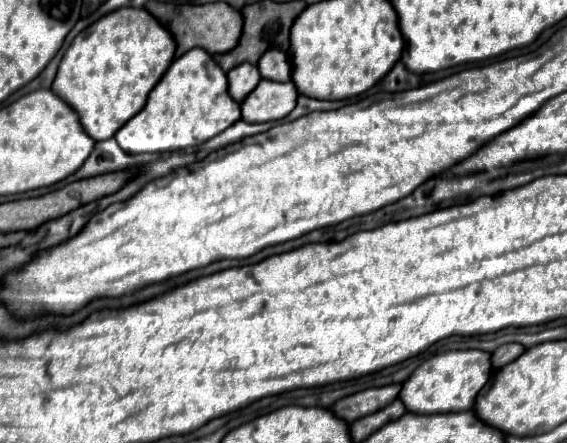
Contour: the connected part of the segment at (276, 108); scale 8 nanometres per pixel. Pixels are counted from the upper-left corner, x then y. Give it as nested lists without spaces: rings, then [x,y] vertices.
[[[261,80],[259,86],[243,100],[241,112],[245,122],[271,122],[285,118],[297,104],[297,86],[293,82]]]

